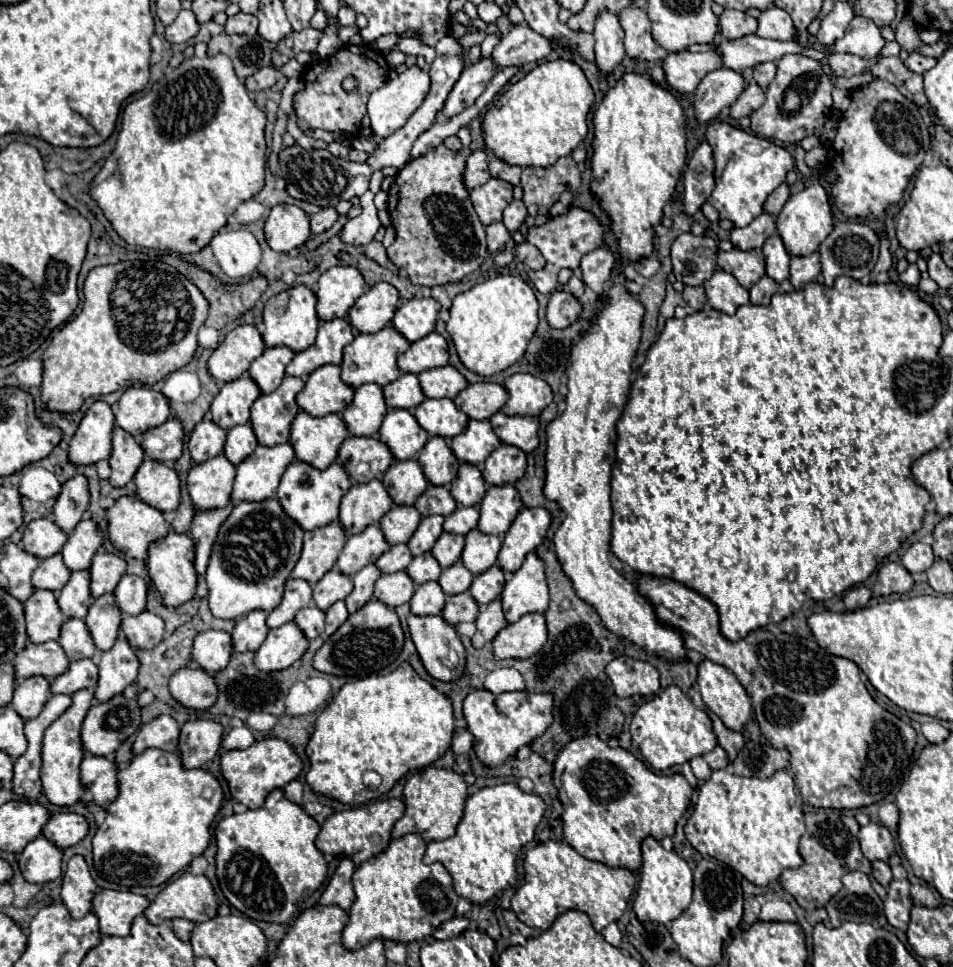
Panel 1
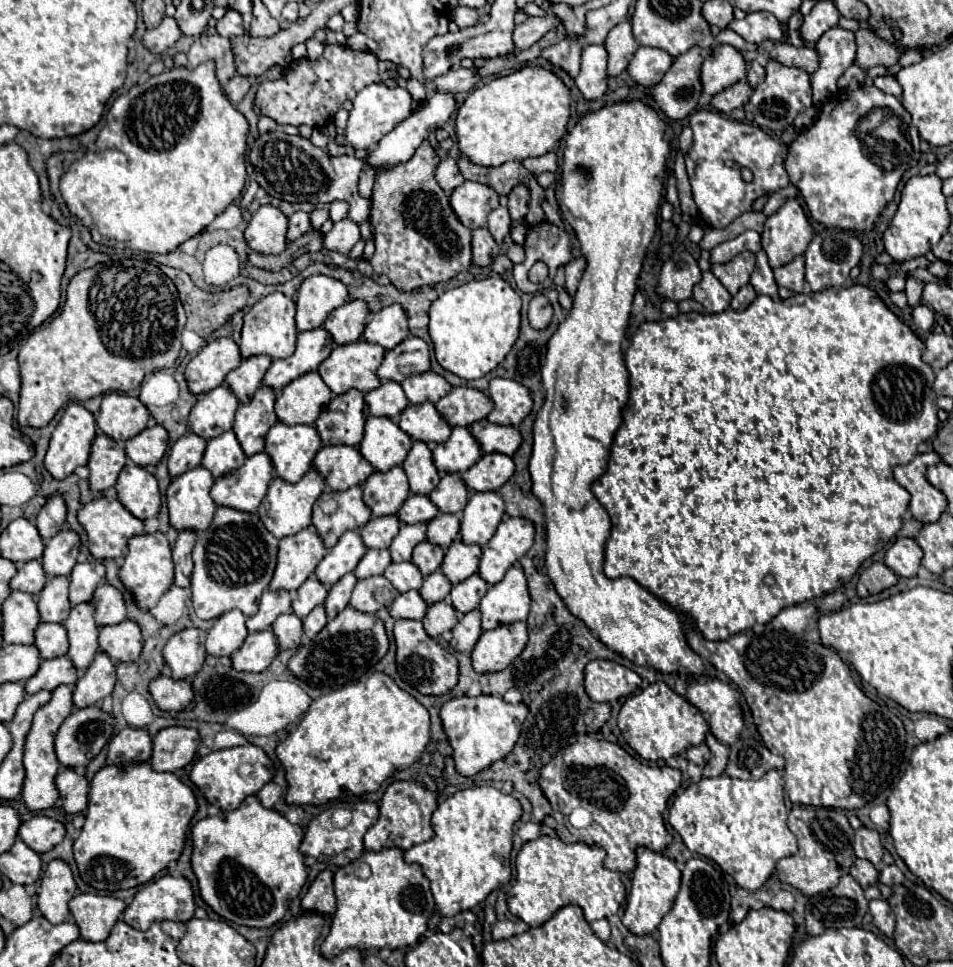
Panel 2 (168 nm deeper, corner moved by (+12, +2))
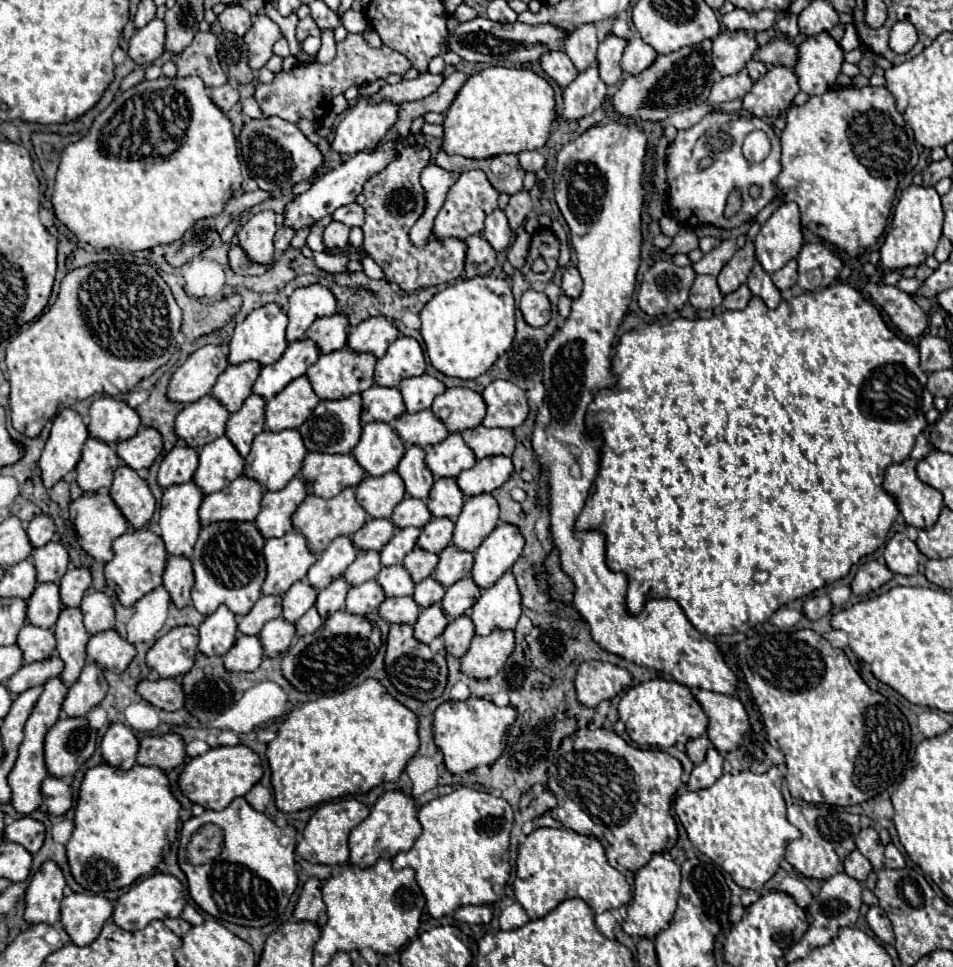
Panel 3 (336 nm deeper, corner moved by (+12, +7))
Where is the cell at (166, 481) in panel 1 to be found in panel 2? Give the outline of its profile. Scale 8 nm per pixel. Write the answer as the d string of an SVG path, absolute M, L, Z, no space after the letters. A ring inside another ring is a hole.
M128 462L116 482L118 500L136 518L146 520L160 512L160 492L156 478L144 468Z

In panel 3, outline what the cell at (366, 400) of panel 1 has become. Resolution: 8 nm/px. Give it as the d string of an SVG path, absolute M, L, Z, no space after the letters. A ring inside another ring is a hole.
M350 395L346 399L336 401L320 401L312 413L312 417L300 427L300 433L304 437L304 445L308 451L320 451L320 453L352 453L356 443L360 441L362 433L362 397Z

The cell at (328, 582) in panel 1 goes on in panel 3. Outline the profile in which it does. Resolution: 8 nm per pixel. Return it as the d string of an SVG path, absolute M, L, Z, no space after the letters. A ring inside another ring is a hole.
M306 579L296 581L284 595L284 603L282 603L284 619L296 623L316 603L316 597L318 591Z

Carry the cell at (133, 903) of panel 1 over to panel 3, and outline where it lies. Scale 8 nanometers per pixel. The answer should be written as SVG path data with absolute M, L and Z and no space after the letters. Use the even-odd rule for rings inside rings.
M70 893L60 903L62 927L70 935L70 941L76 945L90 945L102 931L104 923L112 917L114 905L106 897Z

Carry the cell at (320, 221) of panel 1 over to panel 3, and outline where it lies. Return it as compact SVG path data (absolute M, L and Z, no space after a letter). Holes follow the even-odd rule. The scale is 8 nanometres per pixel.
M280 223L278 225L278 231L276 231L276 235L274 235L274 249L276 251L284 251L284 249L288 249L290 247L290 241L292 241L292 237L294 237L294 229L292 227L288 227L288 225L284 225L284 223Z

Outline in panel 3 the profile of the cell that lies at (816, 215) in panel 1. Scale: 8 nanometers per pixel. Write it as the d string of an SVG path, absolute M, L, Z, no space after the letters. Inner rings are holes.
M784 203L762 225L756 245L756 259L766 273L782 269L790 259L796 259L802 249L802 221L796 203Z

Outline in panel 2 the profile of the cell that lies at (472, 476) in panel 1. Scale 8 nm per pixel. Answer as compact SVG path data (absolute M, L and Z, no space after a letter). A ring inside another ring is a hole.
M446 474L442 476L440 484L430 492L430 500L436 504L440 512L462 514L468 502L468 488L464 486L458 474Z

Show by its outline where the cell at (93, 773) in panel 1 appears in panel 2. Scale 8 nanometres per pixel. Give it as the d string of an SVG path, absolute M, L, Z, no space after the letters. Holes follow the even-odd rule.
M60 768L56 774L56 788L62 798L62 808L76 814L88 806L88 780L72 768Z

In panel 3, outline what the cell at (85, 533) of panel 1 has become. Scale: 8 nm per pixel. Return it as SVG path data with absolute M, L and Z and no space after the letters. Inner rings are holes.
M50 541L40 549L34 549L34 565L36 565L36 579L60 583L68 569L70 557L66 547L60 541Z

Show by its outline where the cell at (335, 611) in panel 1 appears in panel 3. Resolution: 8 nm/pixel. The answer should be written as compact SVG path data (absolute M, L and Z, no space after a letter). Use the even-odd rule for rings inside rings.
M312 607L296 621L296 633L298 635L308 635L308 633L314 633L320 625L322 625L322 619L320 619L316 607Z

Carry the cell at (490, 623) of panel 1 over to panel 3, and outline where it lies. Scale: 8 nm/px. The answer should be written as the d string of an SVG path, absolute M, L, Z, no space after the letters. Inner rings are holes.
M468 615L452 619L444 631L446 651L452 653L454 657L464 657L470 647L472 637L474 637L474 623Z

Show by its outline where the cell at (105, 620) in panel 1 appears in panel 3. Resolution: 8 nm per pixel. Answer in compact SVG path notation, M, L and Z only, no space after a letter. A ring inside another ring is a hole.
M64 607L54 625L54 635L58 641L56 653L66 663L60 677L66 685L72 685L80 677L82 667L86 665L86 657L88 657L86 645L88 645L90 633L84 627L82 611L78 607Z

